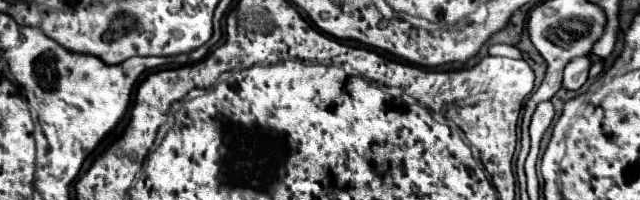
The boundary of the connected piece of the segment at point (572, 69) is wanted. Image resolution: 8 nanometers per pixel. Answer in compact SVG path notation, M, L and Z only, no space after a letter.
M579 57L573 59L563 73L563 87L569 91L577 91L585 81L587 81L587 73L589 73L589 59L587 57Z

